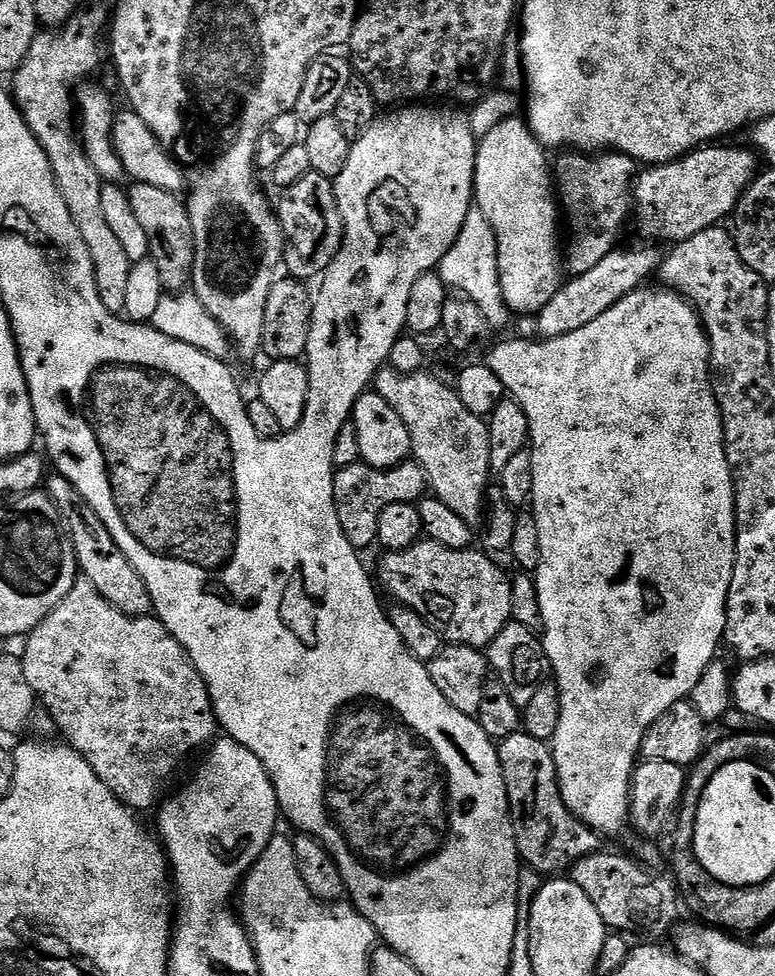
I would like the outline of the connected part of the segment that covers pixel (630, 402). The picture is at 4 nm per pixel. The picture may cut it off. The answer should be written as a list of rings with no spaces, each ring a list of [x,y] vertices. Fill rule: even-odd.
[[[645,286],[637,288],[636,291],[626,294],[602,318],[594,318],[590,326],[582,326],[582,330],[574,330],[565,336],[559,336],[553,340],[541,339],[540,344],[527,344],[524,340],[504,340],[493,343],[486,353],[486,365],[498,376],[498,381],[502,382],[505,393],[511,399],[516,400],[526,410],[528,419],[528,439],[530,441],[530,451],[532,454],[532,465],[534,466],[534,486],[532,487],[532,498],[530,501],[530,511],[538,522],[538,542],[542,542],[542,562],[537,566],[534,579],[538,590],[538,606],[542,606],[542,639],[544,642],[544,653],[548,655],[551,675],[560,691],[562,698],[562,718],[558,718],[558,730],[556,736],[550,742],[552,757],[556,763],[556,777],[560,780],[560,793],[570,811],[588,827],[599,832],[601,837],[616,836],[630,824],[630,809],[632,807],[632,774],[638,763],[640,747],[654,722],[670,710],[680,700],[688,700],[691,697],[694,686],[698,686],[698,678],[710,666],[712,660],[717,659],[719,648],[722,648],[724,639],[724,627],[726,626],[726,610],[728,609],[728,591],[730,590],[730,578],[734,574],[734,558],[736,557],[736,491],[732,489],[732,471],[726,458],[724,449],[724,427],[720,417],[720,407],[716,401],[715,394],[712,393],[712,359],[710,358],[710,346],[708,345],[708,335],[704,333],[704,326],[700,322],[700,316],[696,309],[684,299],[663,286]]]

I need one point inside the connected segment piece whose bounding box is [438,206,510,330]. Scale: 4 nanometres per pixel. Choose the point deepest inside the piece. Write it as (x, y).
(471, 265)

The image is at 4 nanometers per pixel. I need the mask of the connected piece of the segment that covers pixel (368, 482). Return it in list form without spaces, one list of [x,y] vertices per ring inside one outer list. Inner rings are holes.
[[[361,462],[339,469],[334,478],[334,506],[338,510],[338,522],[342,522],[342,534],[346,534],[357,550],[375,545],[382,510],[394,506],[394,502],[410,504],[419,501],[427,488],[428,480],[415,462],[405,462],[393,468],[372,468]]]

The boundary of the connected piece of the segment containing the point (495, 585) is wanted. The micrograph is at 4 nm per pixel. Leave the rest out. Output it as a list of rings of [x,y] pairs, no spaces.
[[[422,538],[406,550],[384,552],[381,557],[379,587],[383,591],[385,588],[393,596],[391,599],[395,603],[405,604],[410,610],[414,610],[414,614],[418,614],[438,633],[441,641],[484,650],[512,620],[512,582],[509,573],[494,566],[494,562],[490,562],[490,558],[486,558],[479,550],[450,550],[450,546],[438,546],[438,542]]]

